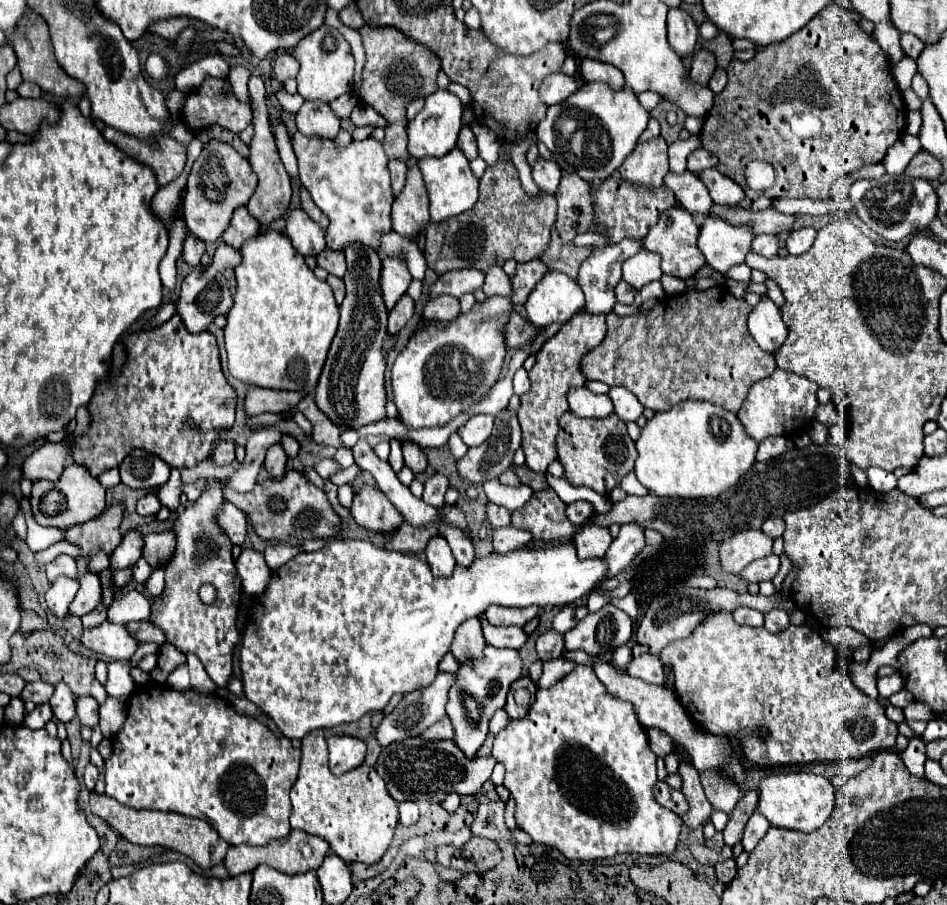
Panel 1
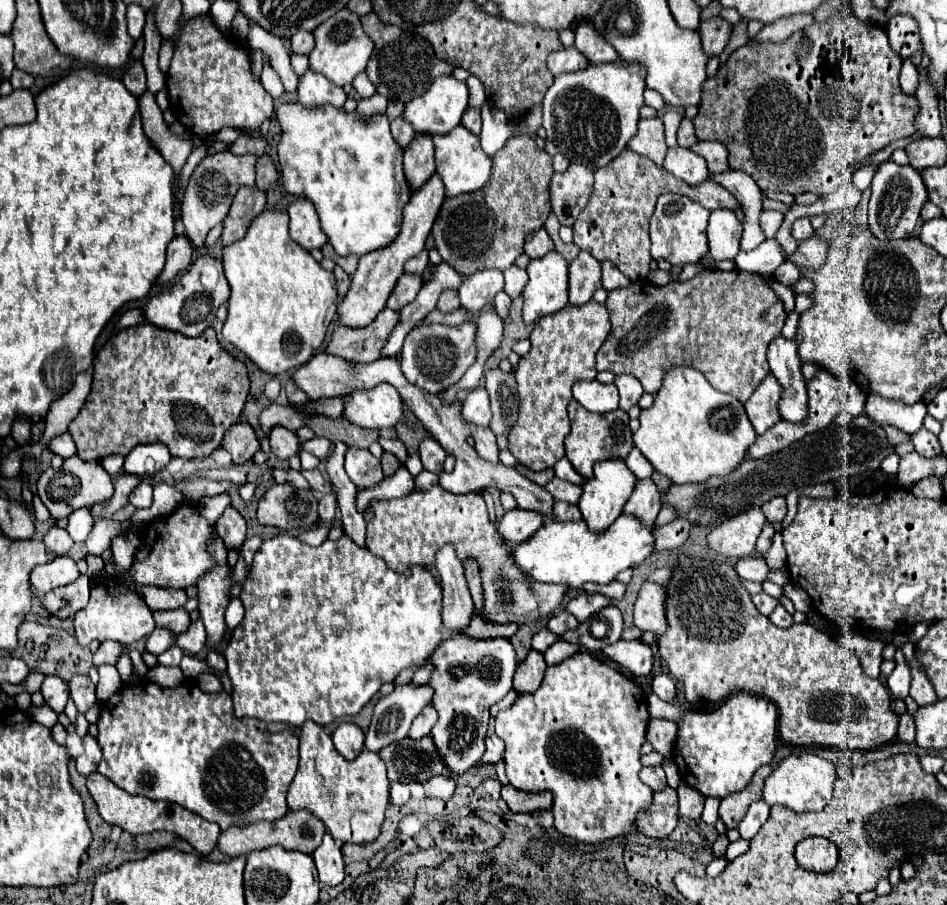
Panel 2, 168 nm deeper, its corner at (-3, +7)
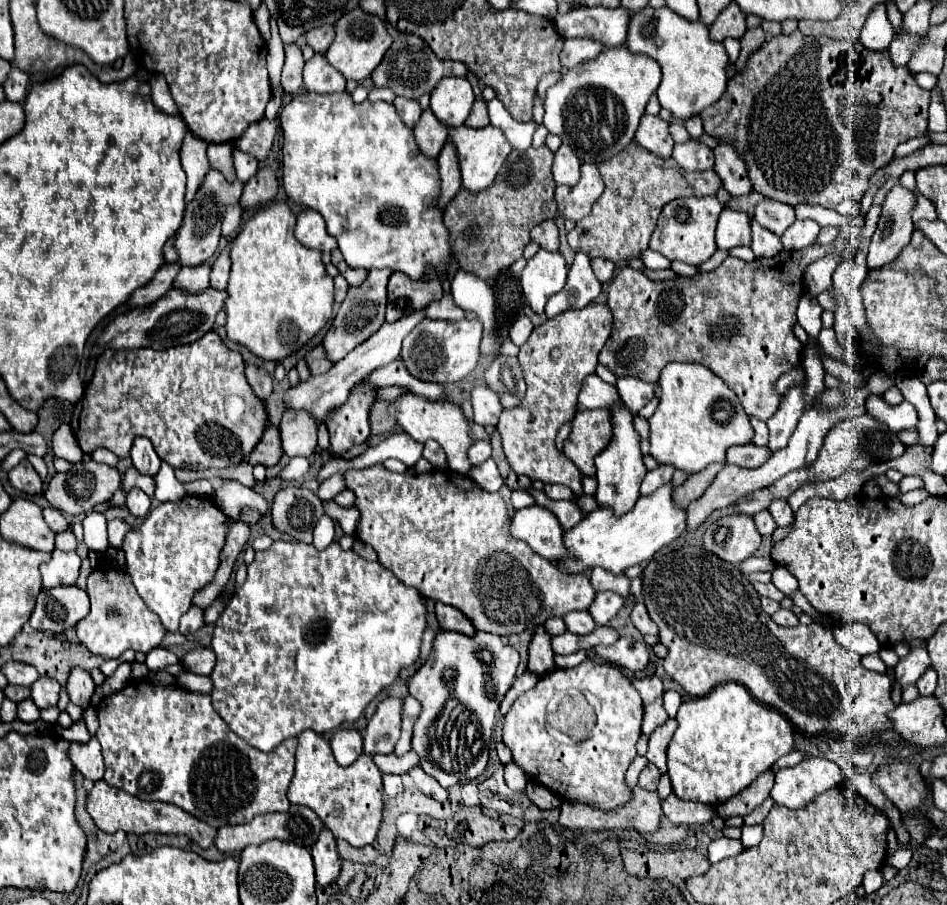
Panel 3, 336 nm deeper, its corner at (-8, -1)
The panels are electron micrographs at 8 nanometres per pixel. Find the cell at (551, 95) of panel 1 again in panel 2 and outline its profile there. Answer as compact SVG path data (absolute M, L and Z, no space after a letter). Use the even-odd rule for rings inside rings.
M561 49L561 51L553 51L549 57L547 57L547 67L549 71L557 77L561 73L573 73L573 71L581 71L585 69L589 63L587 59L575 49Z

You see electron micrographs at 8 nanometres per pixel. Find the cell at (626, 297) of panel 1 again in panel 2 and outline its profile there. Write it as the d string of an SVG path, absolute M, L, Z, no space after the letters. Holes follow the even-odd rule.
M603 261L601 267L603 267L603 287L605 287L607 291L617 289L617 287L629 287L631 281L629 281L625 275L621 275L621 271L619 271L613 263Z

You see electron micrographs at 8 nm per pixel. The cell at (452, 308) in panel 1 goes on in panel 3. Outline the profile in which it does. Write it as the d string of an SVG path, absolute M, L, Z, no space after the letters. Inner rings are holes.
M446 291L440 301L434 301L426 307L426 315L430 319L448 319L448 321L460 321L464 319L464 311L454 303L452 295Z

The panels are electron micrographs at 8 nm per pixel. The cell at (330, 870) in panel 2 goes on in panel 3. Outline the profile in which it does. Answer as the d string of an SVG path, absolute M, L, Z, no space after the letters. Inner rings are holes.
M322 829L322 835L318 837L318 843L310 849L312 859L314 859L314 873L316 873L316 883L322 887L328 887L336 881L340 873L342 859L338 857L336 851L336 839L330 835L328 829Z

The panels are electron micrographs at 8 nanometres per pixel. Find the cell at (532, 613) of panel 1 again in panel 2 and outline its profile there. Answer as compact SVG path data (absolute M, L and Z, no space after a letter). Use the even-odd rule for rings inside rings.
M435 485L427 493L413 491L399 499L373 501L371 509L375 519L367 523L367 549L381 557L393 571L407 573L411 565L433 565L437 549L445 543L455 547L459 559L473 555L481 567L485 611L495 623L533 623L541 617L549 617L563 601L565 585L533 583L533 579L525 579L511 563L507 549L501 545L503 539L497 533L497 523L489 519L487 505L477 493L455 495Z

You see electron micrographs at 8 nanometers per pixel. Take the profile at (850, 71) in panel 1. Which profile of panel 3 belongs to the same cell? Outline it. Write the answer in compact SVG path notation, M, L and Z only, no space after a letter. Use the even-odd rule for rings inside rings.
M794 31L792 35L780 33L772 39L768 39L758 51L754 51L746 63L746 69L728 81L728 89L722 95L722 99L718 99L718 103L706 107L706 111L702 111L700 117L704 121L704 129L708 135L718 137L722 143L726 139L726 143L732 143L736 147L736 151L742 155L742 159L748 165L748 177L752 181L754 191L758 191L760 195L764 195L768 199L776 199L776 201L782 201L788 205L808 203L808 205L822 205L822 207L832 209L844 199L860 201L864 197L864 191L868 189L872 175L892 159L894 149L900 143L926 133L928 105L930 105L930 91L918 87L918 83L914 81L914 77L910 75L910 71L906 67L894 67L890 63L888 51L874 53L874 51L866 51L862 47L862 43L846 43L846 41L836 41L836 39L828 39L828 37L806 37L800 31Z

